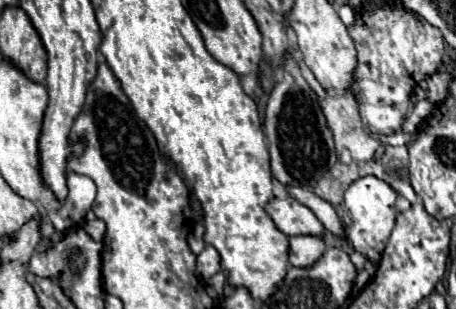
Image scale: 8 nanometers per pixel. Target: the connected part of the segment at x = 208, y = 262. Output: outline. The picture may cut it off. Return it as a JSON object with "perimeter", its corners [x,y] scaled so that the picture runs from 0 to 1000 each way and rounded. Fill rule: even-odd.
{"perimeter":[[[452,796],[430,841],[430,880],[443,900],[465,900],[482,874],[482,828],[465,796]]]}

